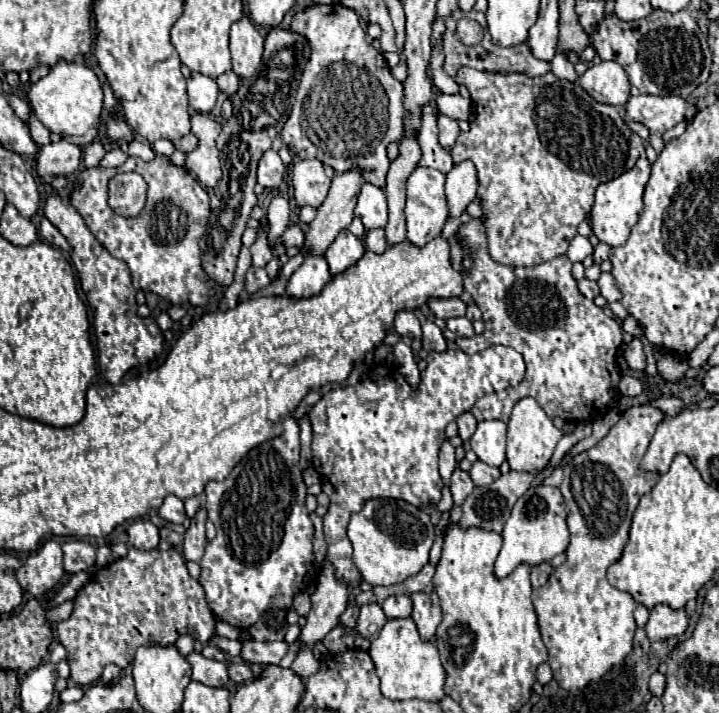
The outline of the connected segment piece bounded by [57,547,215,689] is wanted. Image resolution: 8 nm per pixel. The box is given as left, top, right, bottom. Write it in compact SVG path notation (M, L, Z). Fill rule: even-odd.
M129 547L127 557L115 559L113 563L107 563L105 567L95 569L91 573L91 579L83 585L83 589L73 599L71 617L57 623L59 643L65 647L67 663L71 667L69 679L83 689L95 685L109 663L115 663L119 669L127 669L135 659L135 651L139 647L143 645L169 647L183 633L191 635L195 641L201 641L205 645L215 635L215 617L207 605L203 585L189 575L183 555L179 555L175 549L141 551Z

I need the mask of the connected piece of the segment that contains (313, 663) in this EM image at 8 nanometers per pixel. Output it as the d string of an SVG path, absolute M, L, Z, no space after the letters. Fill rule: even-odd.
M309 649L299 651L297 657L295 657L295 661L291 663L291 671L295 675L303 677L303 679L307 679L309 675L313 675L317 671L317 667L319 667L319 661L313 657L313 653Z

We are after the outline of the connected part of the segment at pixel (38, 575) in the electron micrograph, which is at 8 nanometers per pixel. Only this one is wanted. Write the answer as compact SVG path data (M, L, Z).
M47 541L37 553L27 557L27 563L17 571L17 581L25 593L41 597L61 581L63 573L61 545L57 541Z

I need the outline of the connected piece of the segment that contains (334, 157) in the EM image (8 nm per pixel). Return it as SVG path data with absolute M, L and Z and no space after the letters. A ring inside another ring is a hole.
M313 5L291 19L291 31L305 35L313 47L311 59L303 71L297 99L289 113L289 119L281 131L281 139L299 159L319 159L323 165L335 169L337 175L347 171L359 171L363 179L375 187L385 187L385 175L389 171L387 145L401 143L407 135L417 135L405 127L405 93L385 61L385 57L367 41L367 33L359 23L359 15L343 5Z

